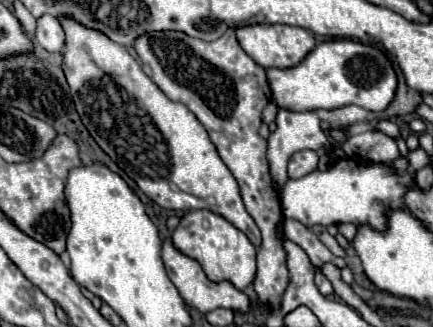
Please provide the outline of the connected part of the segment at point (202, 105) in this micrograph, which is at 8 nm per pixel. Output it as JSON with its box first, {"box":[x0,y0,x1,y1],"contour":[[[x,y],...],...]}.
{"box":[134,28,288,306],"contour":[[[232,28],[212,42],[204,42],[200,38],[192,38],[174,30],[150,32],[134,40],[134,50],[138,58],[152,68],[152,82],[170,100],[182,102],[200,120],[210,140],[214,142],[222,162],[236,178],[246,212],[254,218],[262,232],[262,246],[258,250],[258,272],[254,280],[258,302],[278,302],[280,306],[282,290],[286,290],[288,282],[286,252],[276,234],[276,226],[282,218],[282,208],[278,192],[274,190],[270,180],[266,140],[258,134],[258,128],[262,124],[262,110],[270,102],[258,82],[258,78],[266,78],[264,68],[258,66],[242,50]]]}

